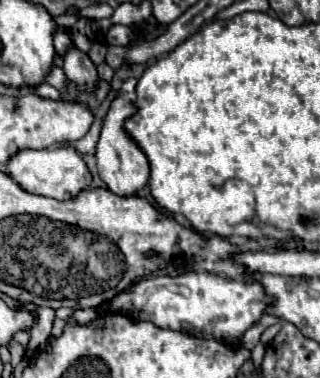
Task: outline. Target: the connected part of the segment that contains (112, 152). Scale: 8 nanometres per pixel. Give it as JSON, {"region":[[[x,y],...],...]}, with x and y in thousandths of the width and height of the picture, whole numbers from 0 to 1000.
{"region":[[[381,257],[356,262],[344,278],[344,294],[325,315],[319,357],[313,357],[306,394],[300,394],[306,463],[338,489],[338,500],[356,505],[363,516],[425,516],[463,484],[463,421],[431,394],[431,384],[394,357],[394,347],[381,336],[388,315],[406,310],[419,294],[425,294],[419,272],[394,272]]]}

